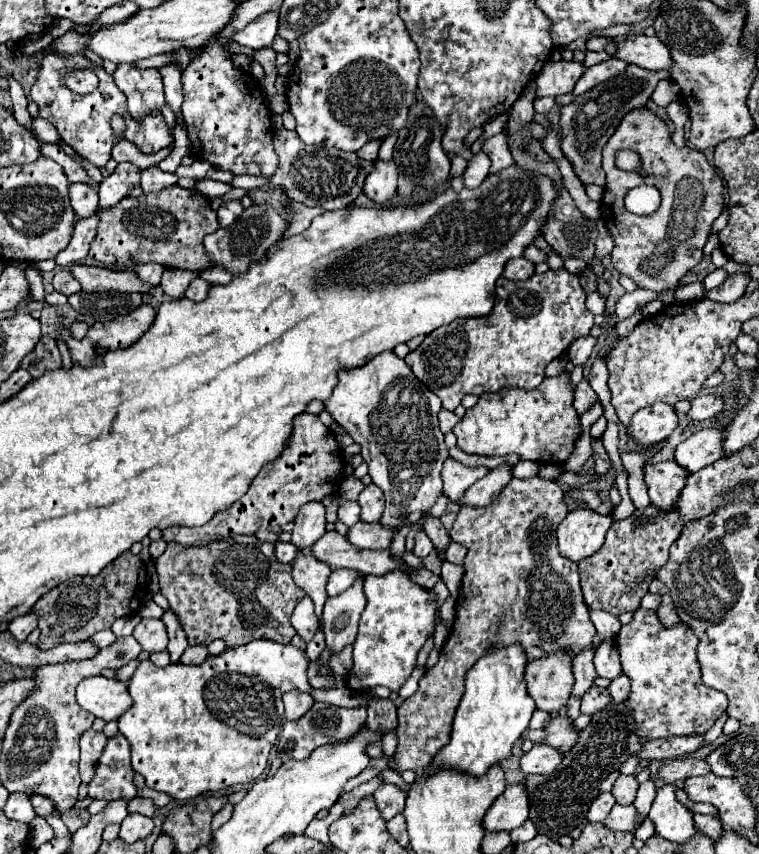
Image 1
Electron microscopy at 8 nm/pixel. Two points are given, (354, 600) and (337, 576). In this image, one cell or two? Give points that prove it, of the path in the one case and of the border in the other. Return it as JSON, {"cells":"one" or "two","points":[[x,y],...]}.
{"cells":"two","points":[[329,597],[337,596],[350,588],[354,580],[361,575]]}

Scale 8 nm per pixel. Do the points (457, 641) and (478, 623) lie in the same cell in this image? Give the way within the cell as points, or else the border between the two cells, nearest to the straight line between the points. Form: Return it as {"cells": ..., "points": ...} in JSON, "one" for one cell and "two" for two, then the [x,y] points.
{"cells":"one","points":[[467,632]]}

